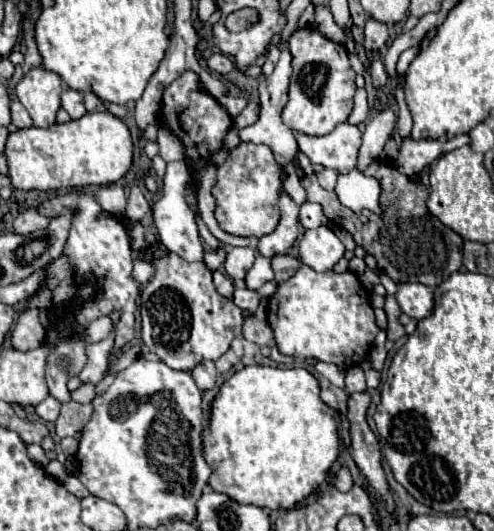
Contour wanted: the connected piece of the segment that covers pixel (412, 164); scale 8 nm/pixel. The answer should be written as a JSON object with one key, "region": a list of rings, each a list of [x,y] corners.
{"region":[[[460,134],[454,136],[446,142],[440,140],[430,140],[430,138],[422,138],[422,140],[414,140],[414,138],[404,138],[402,146],[398,150],[396,156],[396,168],[406,174],[406,176],[414,176],[418,174],[424,166],[428,166],[430,162],[434,162],[440,154],[446,154],[454,148],[460,148],[464,144],[472,144],[468,134]]]}

